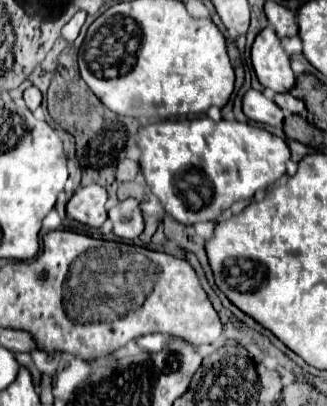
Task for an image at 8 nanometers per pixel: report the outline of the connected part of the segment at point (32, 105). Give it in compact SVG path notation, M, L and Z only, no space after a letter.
M33 85L25 89L23 97L25 97L25 103L27 103L27 107L29 107L31 111L35 111L35 109L41 105L41 91L39 91L37 87L33 87Z

